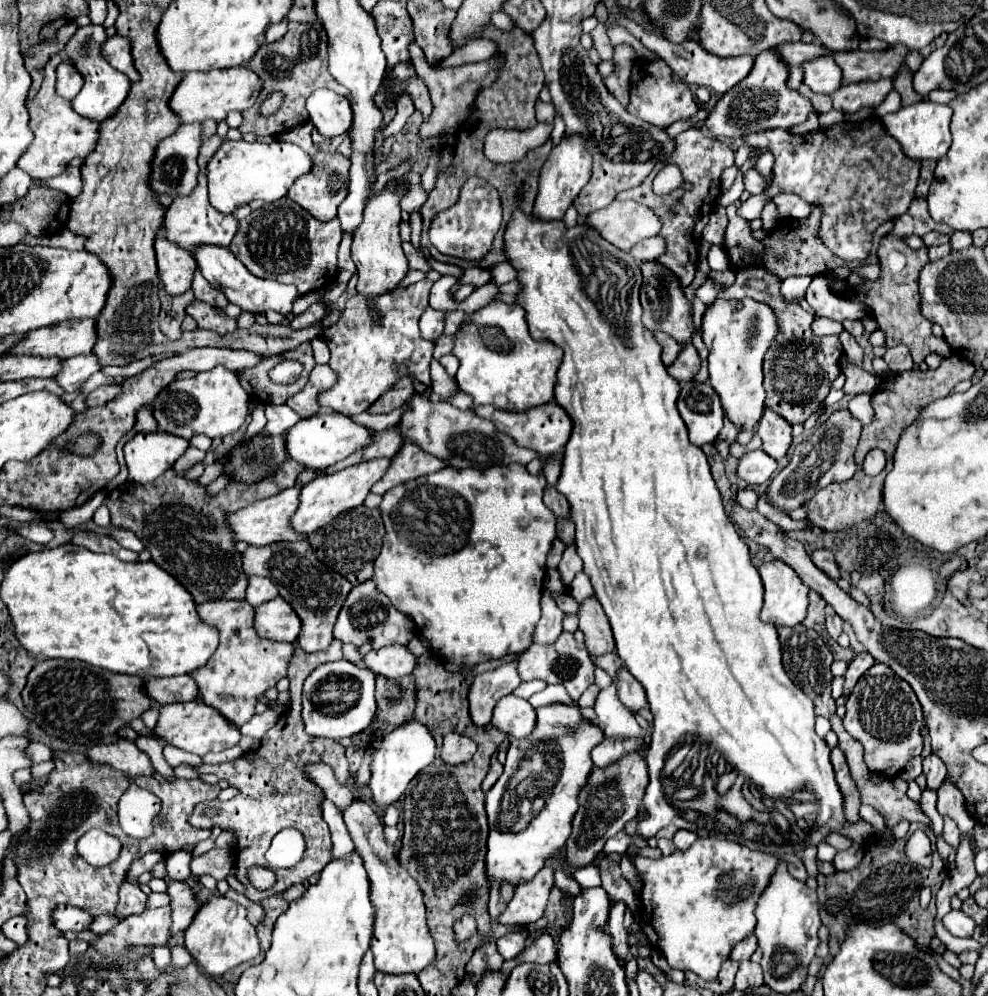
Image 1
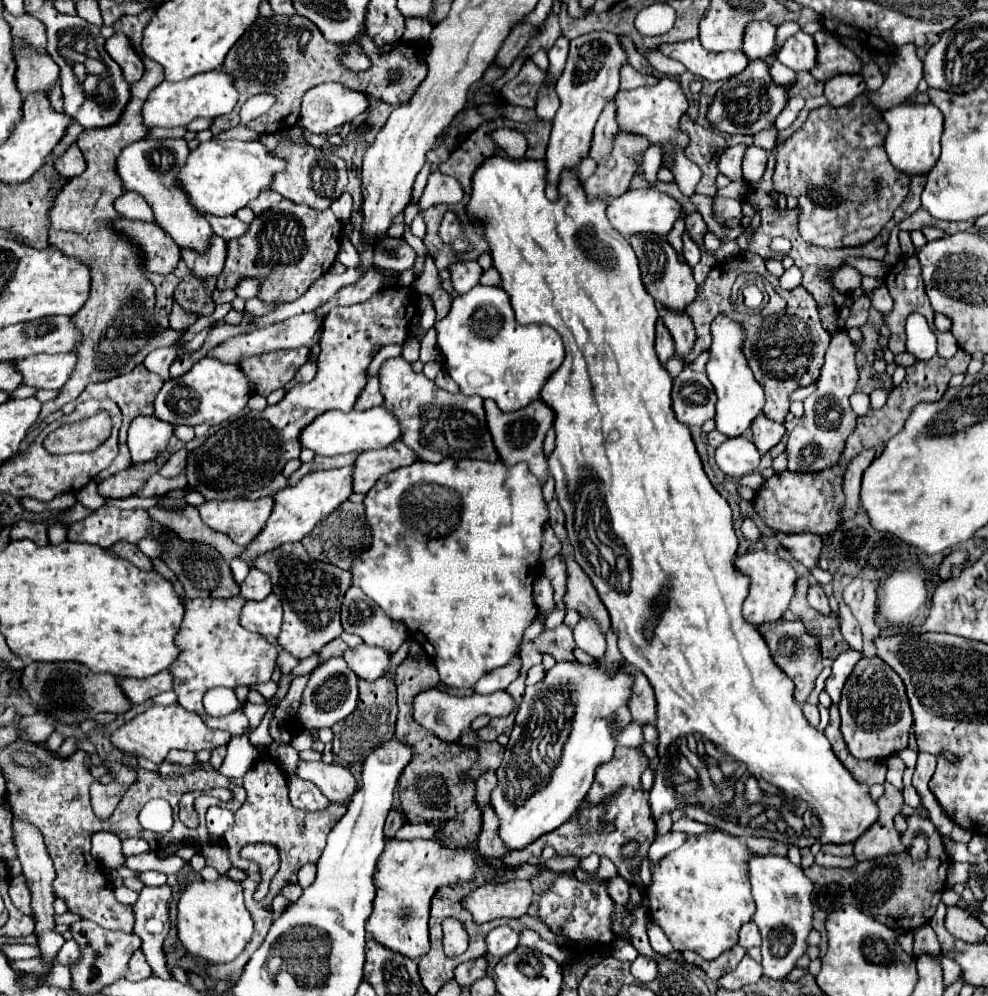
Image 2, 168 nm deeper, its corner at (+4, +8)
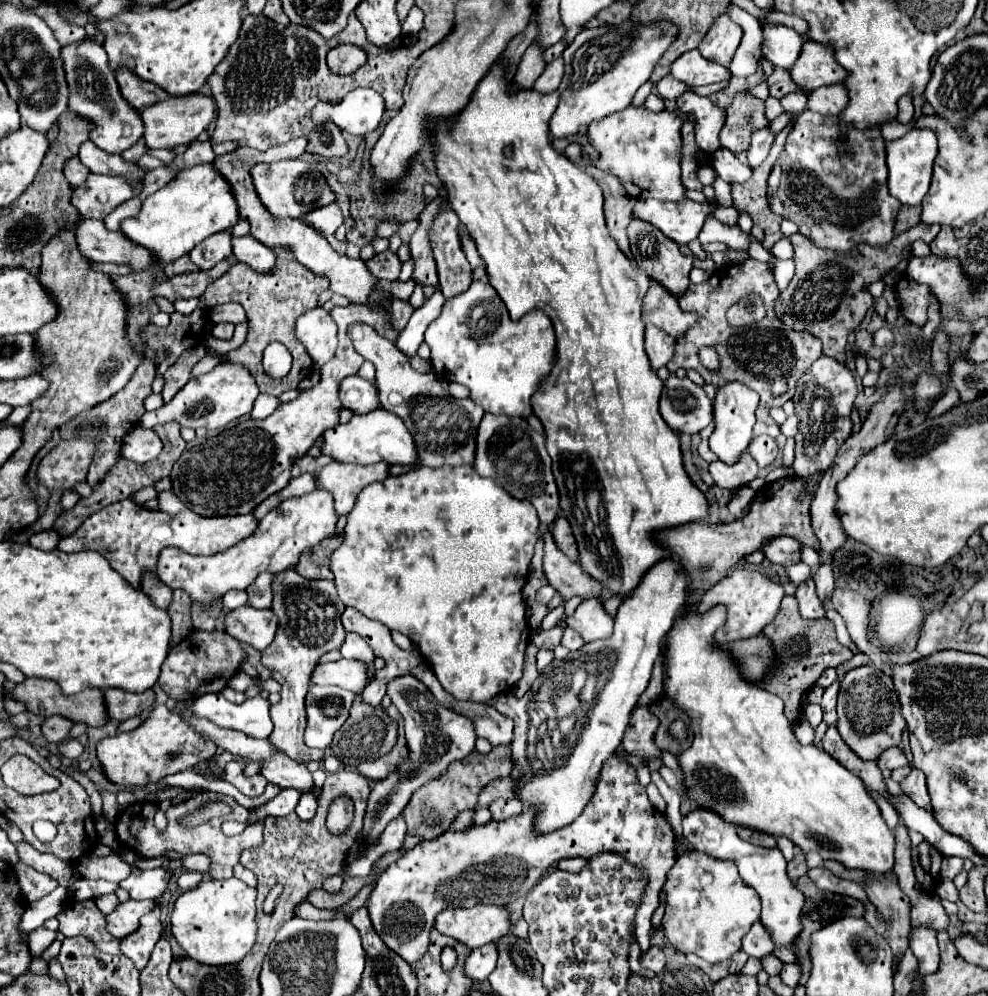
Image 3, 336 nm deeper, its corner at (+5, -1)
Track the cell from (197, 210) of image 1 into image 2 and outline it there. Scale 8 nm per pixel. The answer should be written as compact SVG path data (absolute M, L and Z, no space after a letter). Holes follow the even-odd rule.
M208 216L208 222L212 226L212 230L222 236L226 242L228 240L234 240L242 234L246 234L246 228L248 224L240 222L236 216L226 216L226 218L216 218L216 216Z

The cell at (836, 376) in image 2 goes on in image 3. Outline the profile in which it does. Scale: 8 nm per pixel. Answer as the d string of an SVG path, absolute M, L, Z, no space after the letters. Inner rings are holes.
M821 355L809 373L797 383L793 397L795 415L799 417L799 433L795 435L795 463L793 471L797 477L809 477L813 473L823 473L833 463L839 447L851 435L853 421L851 409L857 397L857 381L845 363L839 363L835 357Z

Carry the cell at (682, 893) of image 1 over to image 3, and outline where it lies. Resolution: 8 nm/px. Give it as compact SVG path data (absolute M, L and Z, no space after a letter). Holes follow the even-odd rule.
M689 851L681 855L667 873L663 891L667 893L667 909L663 917L665 937L675 951L695 953L709 963L719 963L733 957L741 949L741 937L755 921L759 921L759 897L741 881L733 861Z

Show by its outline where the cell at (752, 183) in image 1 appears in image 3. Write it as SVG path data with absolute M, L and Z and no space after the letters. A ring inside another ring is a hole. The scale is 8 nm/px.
M769 127L759 129L759 133L753 135L751 147L747 149L747 161L749 161L749 167L751 167L751 169L759 167L759 165L767 159L773 141L775 141L775 135L769 131Z

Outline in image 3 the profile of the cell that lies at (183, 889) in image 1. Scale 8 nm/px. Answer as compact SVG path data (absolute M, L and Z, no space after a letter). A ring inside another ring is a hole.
M145 899L145 901L125 901L117 907L117 911L113 911L111 915L107 915L107 929L113 937L123 939L131 933L135 933L139 929L139 919L147 913L151 913L155 907L155 901Z

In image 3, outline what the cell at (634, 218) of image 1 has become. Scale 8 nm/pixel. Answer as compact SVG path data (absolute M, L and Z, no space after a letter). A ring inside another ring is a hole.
M645 199L637 201L633 207L633 219L651 223L657 227L663 235L669 239L681 243L693 241L703 223L707 213L711 213L713 207L709 203L697 203L691 199L685 201L657 201L657 199Z

